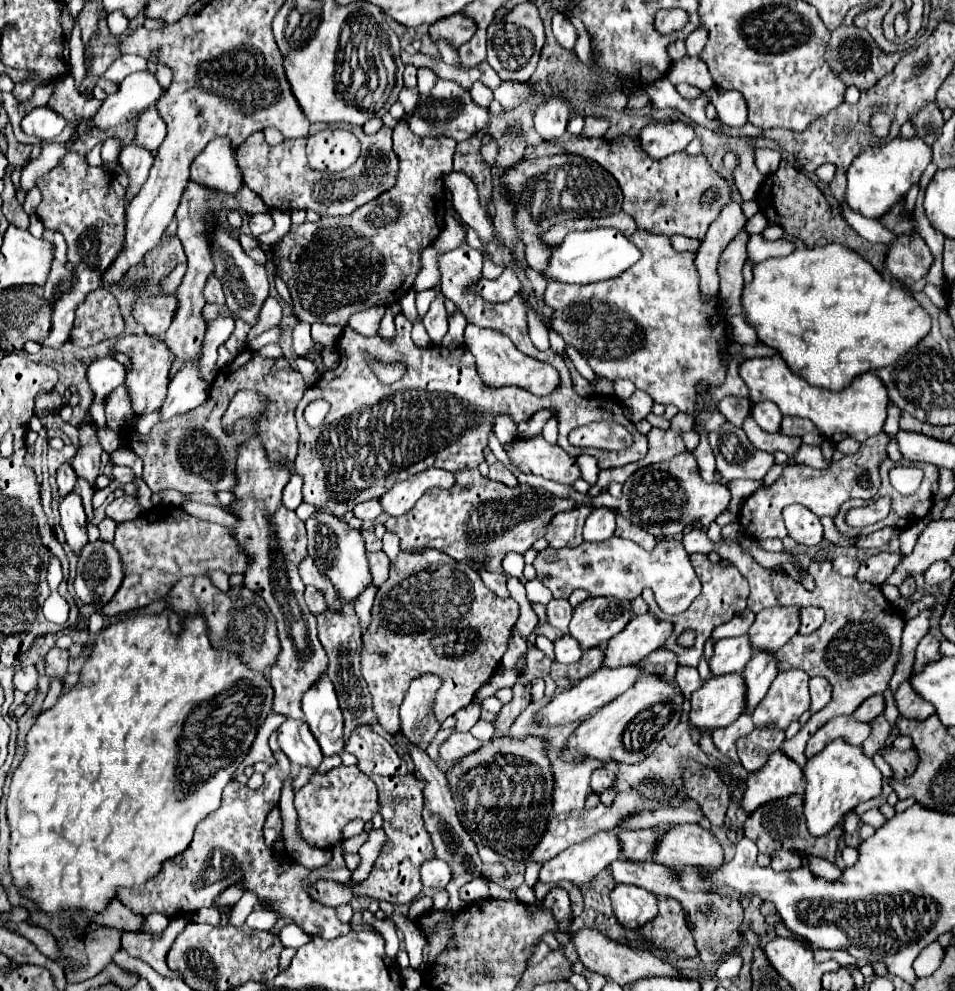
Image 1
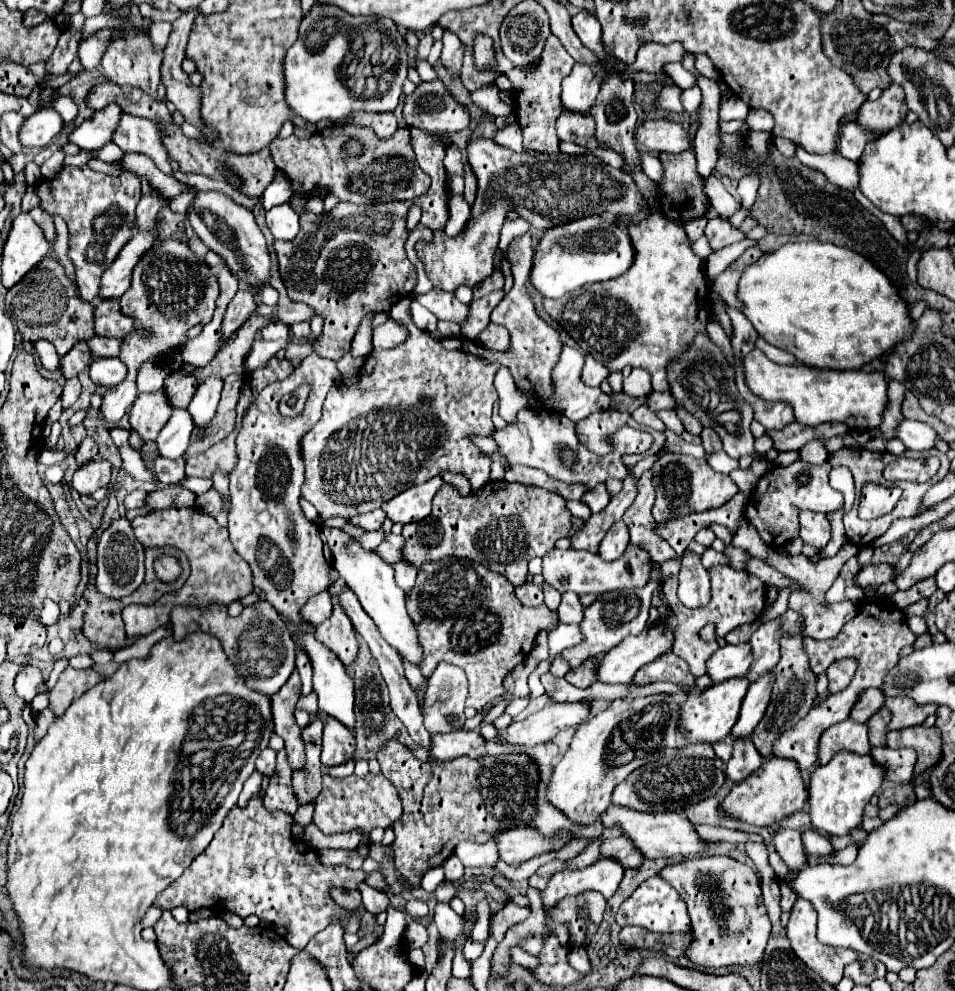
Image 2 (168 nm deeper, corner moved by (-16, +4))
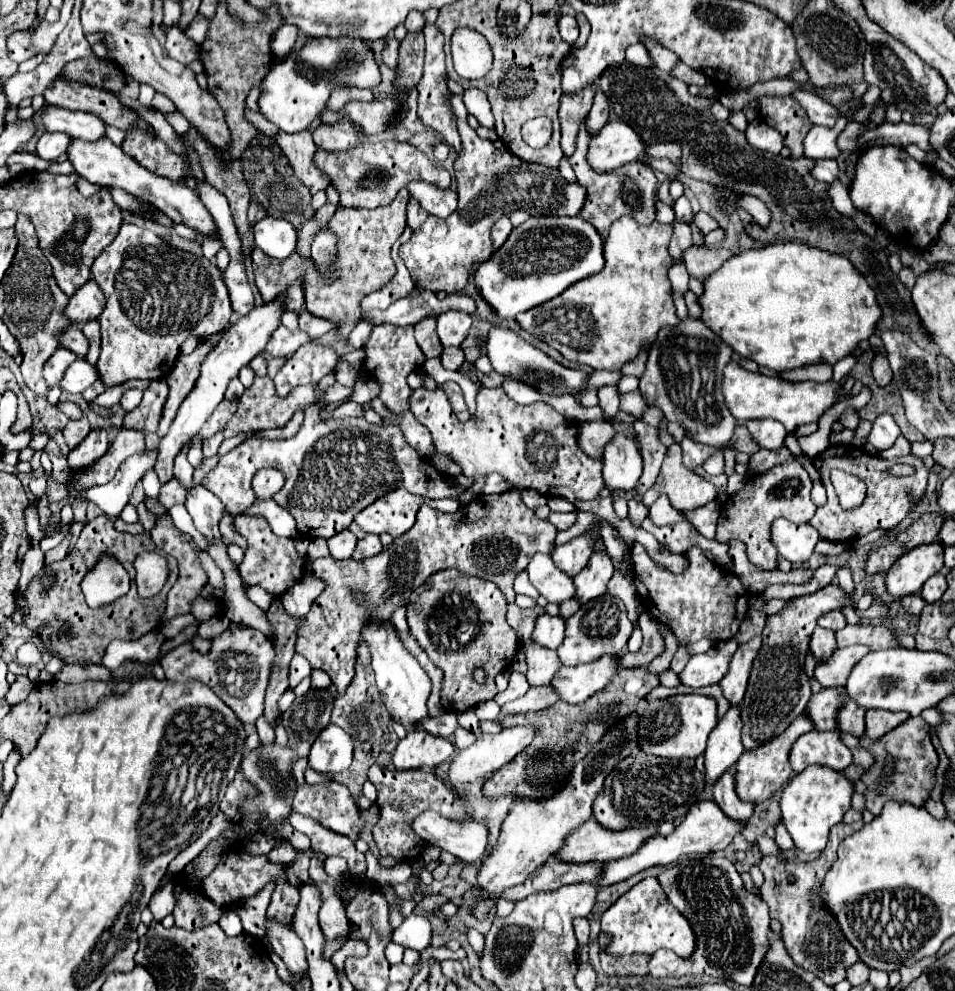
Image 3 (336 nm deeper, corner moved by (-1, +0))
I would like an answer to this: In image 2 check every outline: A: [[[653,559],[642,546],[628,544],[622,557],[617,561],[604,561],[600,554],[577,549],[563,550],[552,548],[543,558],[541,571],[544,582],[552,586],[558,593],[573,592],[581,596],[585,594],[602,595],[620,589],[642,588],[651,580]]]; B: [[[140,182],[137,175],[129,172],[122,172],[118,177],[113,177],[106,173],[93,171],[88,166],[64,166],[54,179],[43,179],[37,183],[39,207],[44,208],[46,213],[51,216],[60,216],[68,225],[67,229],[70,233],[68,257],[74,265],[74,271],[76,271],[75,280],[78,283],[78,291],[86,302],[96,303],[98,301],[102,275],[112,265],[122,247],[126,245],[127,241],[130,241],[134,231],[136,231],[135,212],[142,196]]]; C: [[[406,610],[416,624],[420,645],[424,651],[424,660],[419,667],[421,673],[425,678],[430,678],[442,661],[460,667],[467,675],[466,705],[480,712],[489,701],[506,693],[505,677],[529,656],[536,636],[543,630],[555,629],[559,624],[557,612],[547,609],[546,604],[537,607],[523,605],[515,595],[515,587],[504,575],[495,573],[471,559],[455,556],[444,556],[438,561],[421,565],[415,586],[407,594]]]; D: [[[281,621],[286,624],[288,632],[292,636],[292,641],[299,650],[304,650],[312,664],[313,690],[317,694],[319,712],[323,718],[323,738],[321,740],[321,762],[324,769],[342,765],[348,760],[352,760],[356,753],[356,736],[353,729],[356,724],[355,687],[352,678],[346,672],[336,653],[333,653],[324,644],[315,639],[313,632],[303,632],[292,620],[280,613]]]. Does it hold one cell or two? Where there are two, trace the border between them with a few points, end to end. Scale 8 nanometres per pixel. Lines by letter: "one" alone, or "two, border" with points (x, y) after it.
A: one
B: one
C: one
D: two, border (322, 714), (327, 713), (334, 716), (352, 730)

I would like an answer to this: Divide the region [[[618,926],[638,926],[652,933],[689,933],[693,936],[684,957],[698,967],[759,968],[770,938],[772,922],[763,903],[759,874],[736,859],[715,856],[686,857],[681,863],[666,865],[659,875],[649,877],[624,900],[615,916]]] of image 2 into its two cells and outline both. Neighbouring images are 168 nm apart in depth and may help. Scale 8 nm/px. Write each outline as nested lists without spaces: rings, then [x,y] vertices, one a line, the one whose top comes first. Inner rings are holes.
[[[715,856],[686,857],[681,863],[666,865],[660,872],[668,884],[680,894],[687,906],[691,920],[691,935],[693,940],[684,957],[698,967],[739,967],[759,968],[763,961],[764,952],[770,938],[772,922],[763,903],[759,874],[753,867],[740,863],[736,859]]]
[[[659,875],[649,877],[649,879],[643,881],[632,895],[624,900],[616,913],[615,921],[620,928],[638,926],[658,934],[689,933],[692,928],[687,906],[682,897],[676,889],[672,888],[672,885],[668,884]]]

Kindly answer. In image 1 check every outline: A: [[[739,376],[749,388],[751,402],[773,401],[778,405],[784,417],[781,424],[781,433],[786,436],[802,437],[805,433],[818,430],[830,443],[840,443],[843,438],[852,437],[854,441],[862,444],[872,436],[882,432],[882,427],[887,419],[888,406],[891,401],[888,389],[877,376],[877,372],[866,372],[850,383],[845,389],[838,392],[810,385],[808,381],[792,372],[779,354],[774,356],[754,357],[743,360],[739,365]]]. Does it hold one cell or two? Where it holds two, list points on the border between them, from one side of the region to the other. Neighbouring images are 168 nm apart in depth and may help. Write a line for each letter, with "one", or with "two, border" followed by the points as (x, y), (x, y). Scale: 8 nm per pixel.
A: two, border (784, 416), (807, 418), (816, 429)

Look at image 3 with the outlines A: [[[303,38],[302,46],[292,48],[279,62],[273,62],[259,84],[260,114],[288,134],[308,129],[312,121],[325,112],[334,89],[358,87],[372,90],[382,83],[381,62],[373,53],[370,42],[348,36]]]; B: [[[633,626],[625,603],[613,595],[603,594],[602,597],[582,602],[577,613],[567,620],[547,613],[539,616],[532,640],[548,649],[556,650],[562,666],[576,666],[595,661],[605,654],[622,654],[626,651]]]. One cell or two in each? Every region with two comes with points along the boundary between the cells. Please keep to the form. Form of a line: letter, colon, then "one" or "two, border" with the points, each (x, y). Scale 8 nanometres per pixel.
A: one
B: two, border (565, 620), (563, 639), (556, 647), (556, 650)

